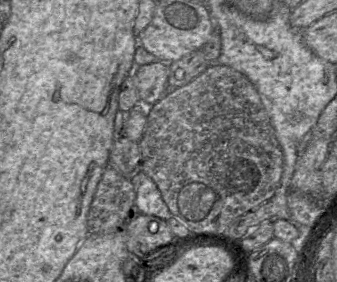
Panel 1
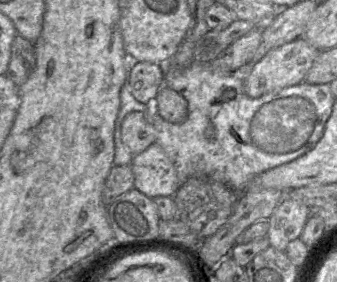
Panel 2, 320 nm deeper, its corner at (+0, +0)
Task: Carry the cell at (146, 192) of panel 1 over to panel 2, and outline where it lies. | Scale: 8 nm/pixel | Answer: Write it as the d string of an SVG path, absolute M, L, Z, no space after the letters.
M157 143L134 155L131 166L133 188L150 198L173 197L180 186L174 163Z

